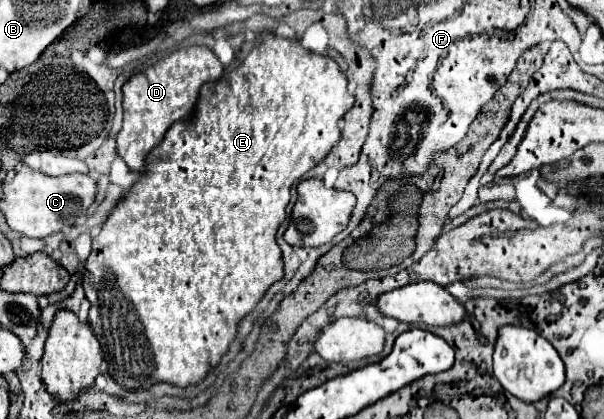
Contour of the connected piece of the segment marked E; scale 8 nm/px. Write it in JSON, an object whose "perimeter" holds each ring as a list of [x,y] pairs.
{"perimeter":[[[261,33],[255,43],[245,41],[241,51],[235,55],[233,63],[225,69],[219,83],[205,85],[201,89],[193,121],[175,123],[165,139],[149,153],[145,175],[129,189],[123,203],[117,205],[101,225],[101,231],[93,239],[93,251],[85,263],[83,289],[91,303],[89,309],[89,325],[95,337],[101,343],[103,359],[107,365],[107,373],[127,391],[143,391],[153,387],[155,383],[171,383],[177,387],[197,385],[201,383],[213,367],[219,365],[221,357],[227,353],[229,345],[237,337],[239,321],[249,315],[257,303],[263,299],[265,291],[283,279],[283,255],[275,241],[279,225],[285,221],[285,209],[289,205],[291,185],[301,179],[307,171],[311,171],[317,163],[321,163],[335,141],[339,139],[339,121],[341,115],[353,105],[353,95],[347,91],[347,77],[339,71],[337,63],[325,55],[313,55],[303,49],[299,41],[283,39],[273,33]]]}

